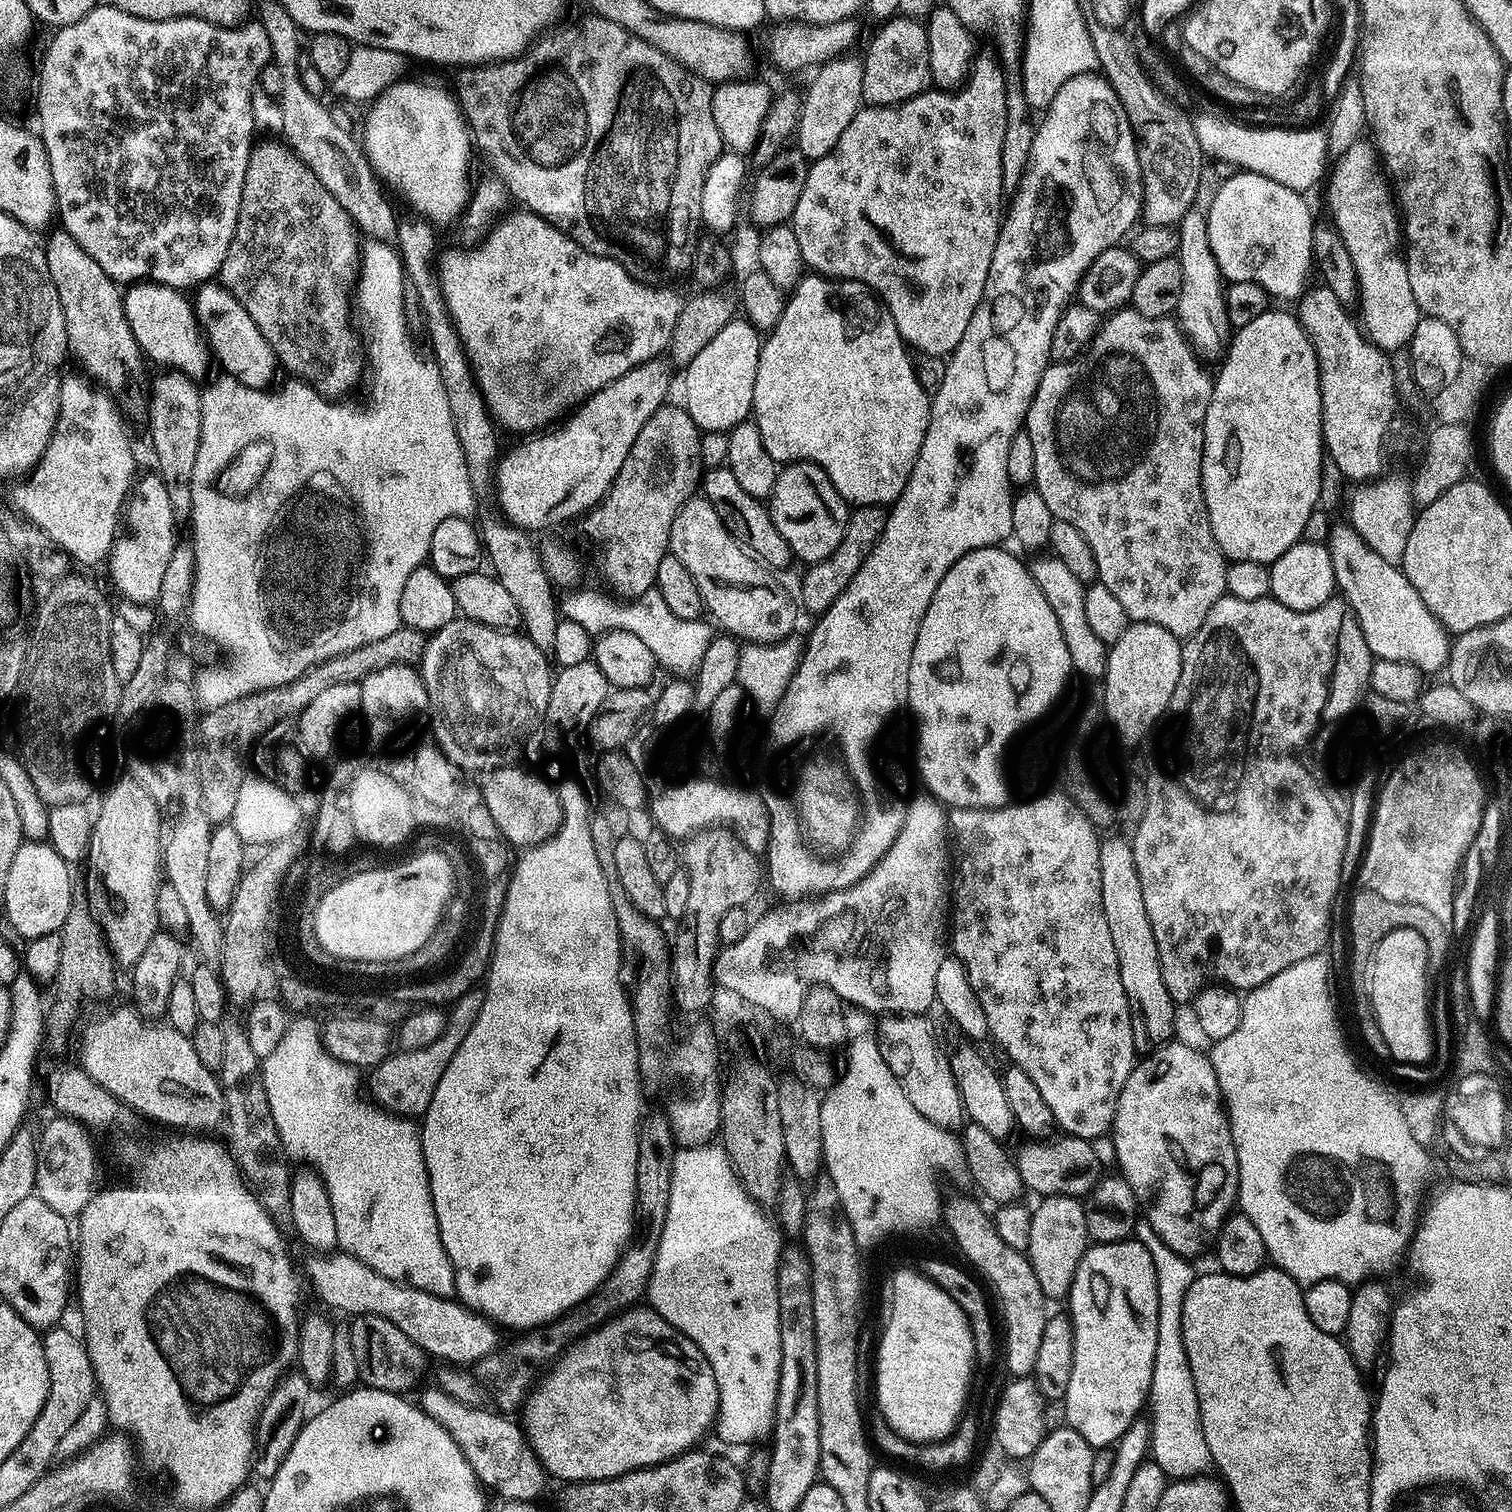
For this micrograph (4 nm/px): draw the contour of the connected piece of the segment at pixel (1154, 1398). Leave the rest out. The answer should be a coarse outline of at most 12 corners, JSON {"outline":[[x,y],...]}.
{"outline":[[1140,1218],[1131,1235],[1154,1262],[1150,1452],[1169,1478],[1210,1457],[1182,1338],[1197,1269]]}

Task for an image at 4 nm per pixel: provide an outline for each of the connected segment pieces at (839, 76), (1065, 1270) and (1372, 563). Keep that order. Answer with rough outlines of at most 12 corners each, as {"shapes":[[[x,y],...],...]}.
{"shapes":[[[863,63],[819,65],[794,146],[809,162],[836,147],[862,107]],[[1046,1196],[1026,1255],[1044,1297],[1063,1301],[1090,1246],[1086,1208]],[[1351,523],[1326,547],[1376,660],[1448,662],[1449,633]]]}

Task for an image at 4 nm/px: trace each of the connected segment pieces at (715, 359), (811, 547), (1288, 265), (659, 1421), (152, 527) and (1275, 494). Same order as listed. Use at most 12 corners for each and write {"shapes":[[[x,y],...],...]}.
{"shapes":[[[728,324],[683,369],[701,433],[752,416],[759,333]],[[811,460],[777,471],[766,507],[793,557],[834,554],[850,505]],[[1243,170],[1206,208],[1225,281],[1297,301],[1313,265],[1299,191]],[[628,1306],[527,1393],[560,1482],[662,1464],[720,1387],[686,1334]],[[144,476],[122,509],[106,569],[123,599],[151,605],[172,557],[169,498]],[[1299,319],[1235,333],[1202,490],[1229,561],[1271,566],[1322,500]]]}

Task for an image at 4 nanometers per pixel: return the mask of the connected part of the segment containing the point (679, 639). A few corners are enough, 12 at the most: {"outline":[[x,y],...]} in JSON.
{"outline":[[655,590],[623,604],[598,594],[596,628],[633,632],[657,665],[684,678],[713,640]]}

